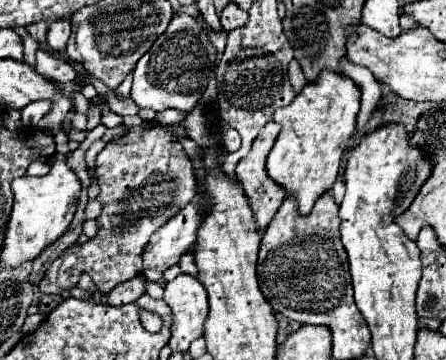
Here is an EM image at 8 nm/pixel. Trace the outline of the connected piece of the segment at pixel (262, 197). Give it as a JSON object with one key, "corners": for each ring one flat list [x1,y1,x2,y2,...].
{"corners":[[267,122,265,128,261,130,261,134,253,140,253,146,251,146,249,154,247,154,247,156,237,164,237,168,235,168,235,174,237,174,239,182,243,184,245,194,247,194,247,198,249,198,249,204,251,204,251,210,253,210,253,216,255,216,255,222,257,222,259,232,263,232,263,230,267,228,267,224,273,220,277,208,281,206,283,198,287,196,287,194,285,194,285,188,279,186,277,182,273,182,273,178,269,178,267,166,265,166,267,156,269,156,271,148,273,148,273,144,275,144,275,140,277,140,277,136,279,136,279,130,281,130,281,126,277,126,275,122]]}

